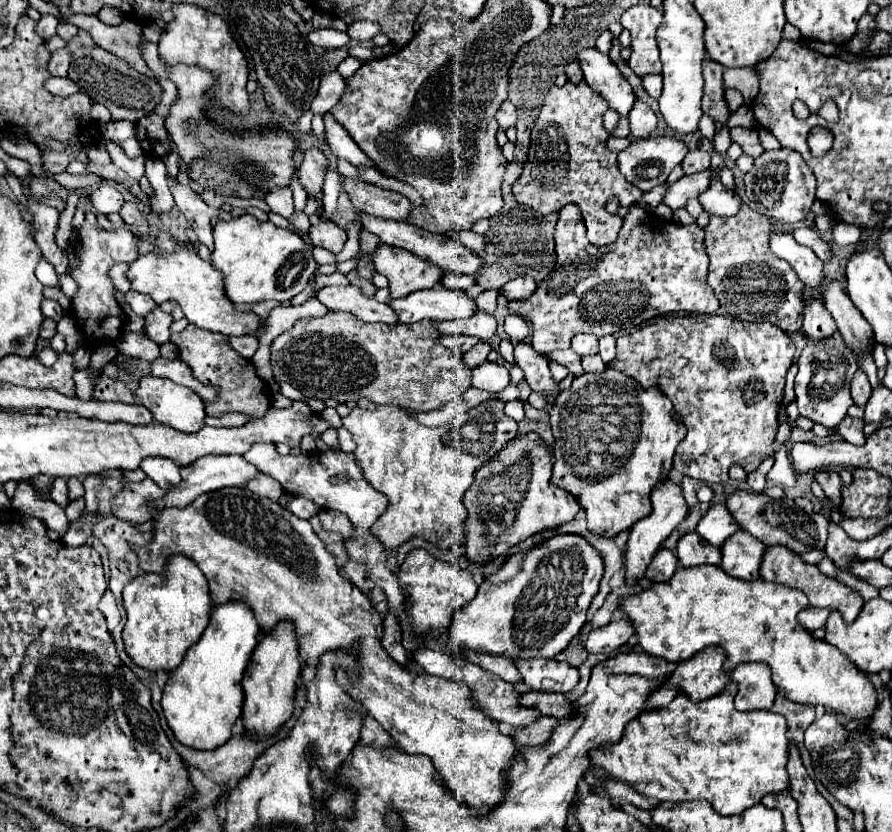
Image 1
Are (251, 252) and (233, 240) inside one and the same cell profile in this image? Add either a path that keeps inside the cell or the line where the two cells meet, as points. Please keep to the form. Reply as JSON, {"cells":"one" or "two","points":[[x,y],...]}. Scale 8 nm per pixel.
{"cells":"one","points":[[252,251]]}

